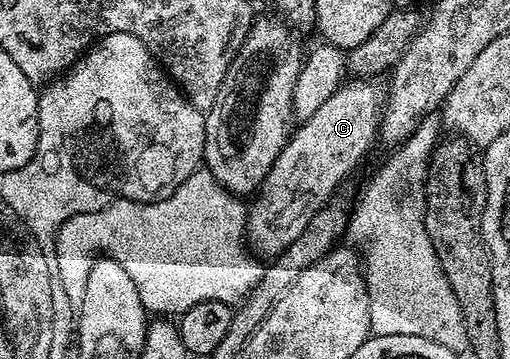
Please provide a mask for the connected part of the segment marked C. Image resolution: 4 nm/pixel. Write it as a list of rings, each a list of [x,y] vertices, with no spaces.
[[[351,80],[342,84],[333,93],[331,100],[327,100],[321,107],[315,108],[315,116],[304,119],[290,133],[288,142],[281,149],[275,164],[271,166],[271,172],[261,182],[261,189],[252,199],[253,206],[251,202],[247,210],[247,242],[258,255],[282,254],[292,242],[299,240],[303,228],[307,228],[307,224],[311,224],[311,216],[315,216],[315,212],[319,212],[326,206],[332,199],[329,197],[340,188],[341,181],[368,156],[373,141],[376,143],[379,138],[383,109],[383,90],[375,83],[376,81],[373,80]]]

